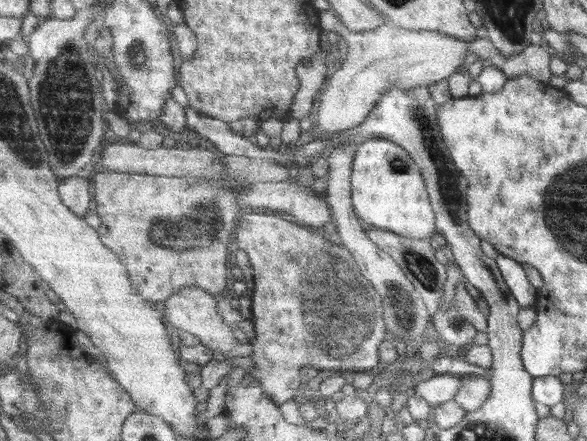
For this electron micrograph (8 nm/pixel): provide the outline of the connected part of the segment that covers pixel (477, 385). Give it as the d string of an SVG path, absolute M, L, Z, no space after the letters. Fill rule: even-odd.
M471 373L461 376L461 389L454 399L468 413L478 411L490 396L490 381L483 375Z

